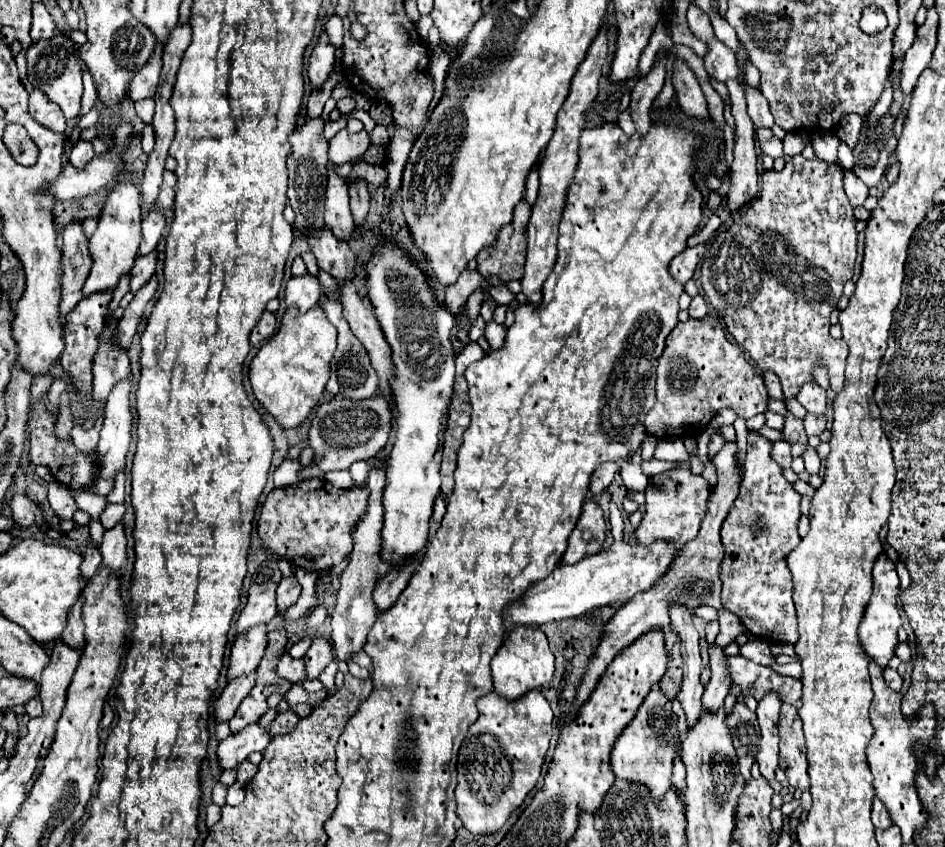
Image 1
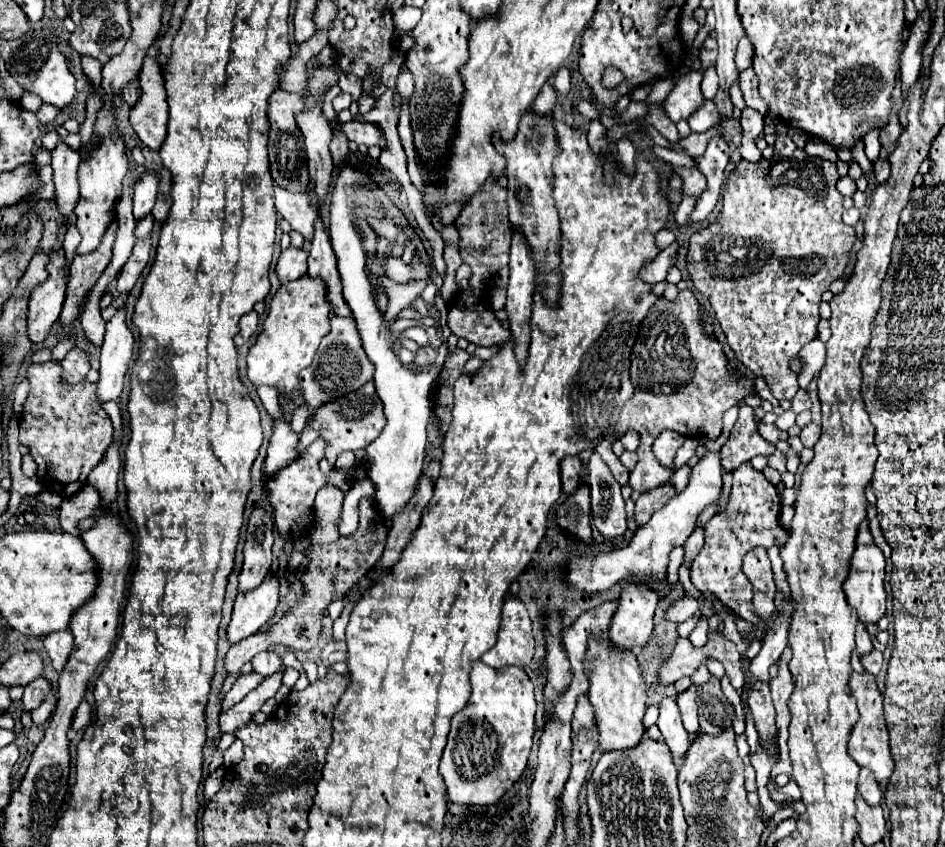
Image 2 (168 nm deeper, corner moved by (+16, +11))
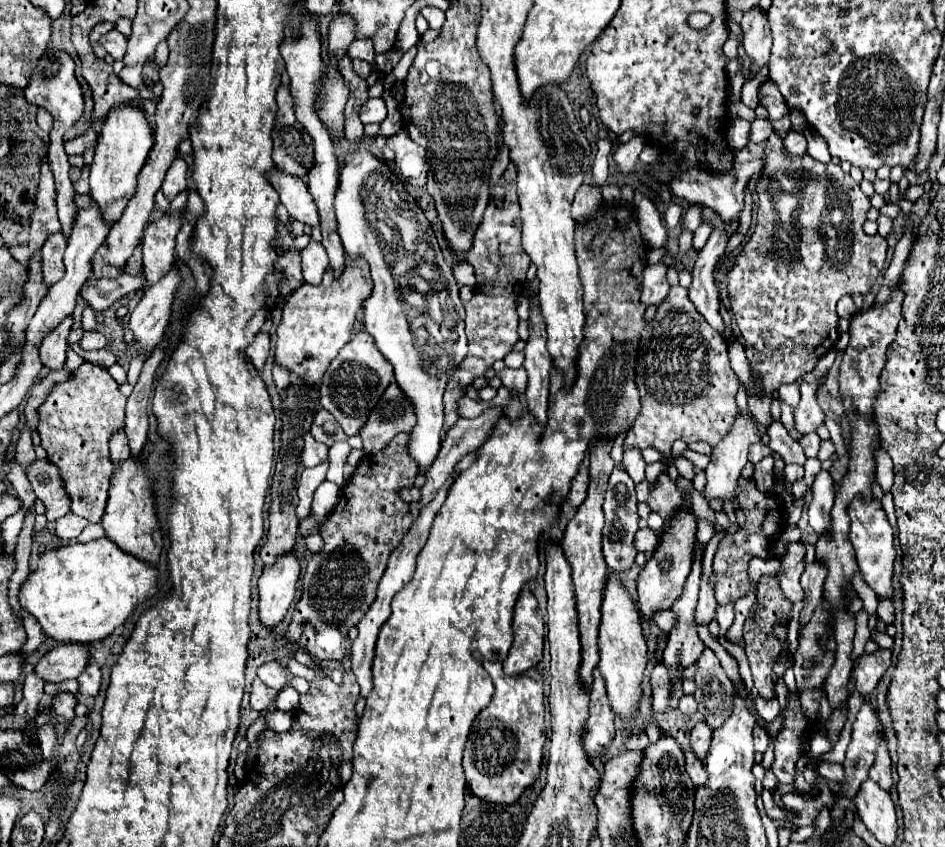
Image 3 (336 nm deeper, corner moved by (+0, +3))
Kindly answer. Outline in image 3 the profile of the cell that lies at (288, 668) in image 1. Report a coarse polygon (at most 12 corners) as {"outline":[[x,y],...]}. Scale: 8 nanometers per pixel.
{"outline":[[276,660],[258,668],[258,678],[274,690],[288,684],[288,672]]}

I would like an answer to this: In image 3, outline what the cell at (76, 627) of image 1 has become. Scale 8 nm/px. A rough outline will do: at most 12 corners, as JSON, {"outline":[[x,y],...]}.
{"outline":[[90,660],[78,678],[80,694],[96,696],[100,690],[100,668]]}

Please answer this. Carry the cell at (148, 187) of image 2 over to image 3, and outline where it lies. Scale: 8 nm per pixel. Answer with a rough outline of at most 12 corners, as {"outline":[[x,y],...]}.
{"outline":[[176,158],[162,192],[168,200],[186,190],[188,164]]}

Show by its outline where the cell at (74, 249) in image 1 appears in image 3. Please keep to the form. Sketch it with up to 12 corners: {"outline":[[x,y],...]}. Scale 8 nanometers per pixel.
{"outline":[[72,318],[50,332],[40,346],[40,360],[50,370],[66,364]]}

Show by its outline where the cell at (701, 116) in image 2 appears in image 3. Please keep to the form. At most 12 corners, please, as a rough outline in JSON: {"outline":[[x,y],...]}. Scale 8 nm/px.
{"outline":[[756,118],[752,122],[750,142],[768,140],[774,134],[770,120]]}

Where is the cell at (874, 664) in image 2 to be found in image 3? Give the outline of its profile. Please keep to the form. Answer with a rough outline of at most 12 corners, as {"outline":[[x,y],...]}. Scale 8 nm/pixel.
{"outline":[[878,648],[854,664],[856,690],[868,696],[892,664],[892,652]]}

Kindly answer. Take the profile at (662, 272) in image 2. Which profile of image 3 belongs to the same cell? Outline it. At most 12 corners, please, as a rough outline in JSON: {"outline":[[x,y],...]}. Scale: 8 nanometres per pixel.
{"outline":[[666,264],[646,266],[640,302],[658,306],[668,294]]}

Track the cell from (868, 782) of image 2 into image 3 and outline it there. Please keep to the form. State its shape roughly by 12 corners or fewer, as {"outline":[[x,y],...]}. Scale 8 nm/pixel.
{"outline":[[886,740],[878,744],[870,778],[888,790],[892,786]]}

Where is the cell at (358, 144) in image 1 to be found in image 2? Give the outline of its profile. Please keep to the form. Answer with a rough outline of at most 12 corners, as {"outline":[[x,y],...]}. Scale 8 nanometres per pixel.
{"outline":[[350,120],[338,124],[348,140],[386,146],[376,124]]}

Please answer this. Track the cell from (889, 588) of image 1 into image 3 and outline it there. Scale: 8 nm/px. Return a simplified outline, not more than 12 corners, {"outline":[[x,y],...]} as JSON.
{"outline":[[878,500],[848,506],[850,540],[870,588],[892,598],[894,536]]}

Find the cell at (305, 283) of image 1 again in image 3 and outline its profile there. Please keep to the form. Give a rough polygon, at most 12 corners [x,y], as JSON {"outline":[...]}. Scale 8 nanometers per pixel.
{"outline":[[320,242],[302,250],[302,274],[320,284],[328,256]]}

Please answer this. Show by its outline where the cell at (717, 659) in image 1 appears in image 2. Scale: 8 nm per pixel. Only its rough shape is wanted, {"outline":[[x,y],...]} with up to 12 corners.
{"outline":[[700,686],[678,694],[684,728],[694,734],[698,726]]}

